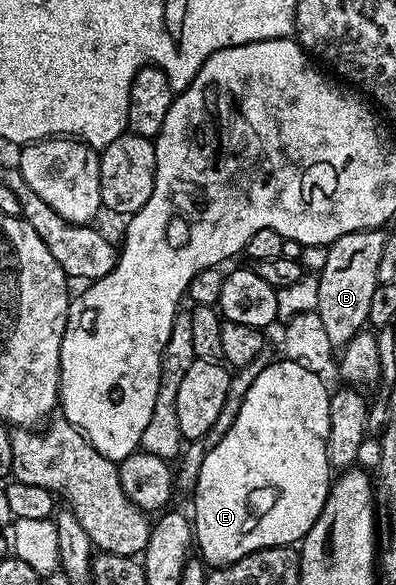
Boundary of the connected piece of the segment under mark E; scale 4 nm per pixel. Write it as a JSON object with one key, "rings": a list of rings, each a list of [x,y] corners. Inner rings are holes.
{"rings":[[[279,358],[261,370],[257,378],[253,381],[253,386],[245,393],[244,401],[241,403],[241,410],[237,410],[237,420],[233,426],[229,426],[229,432],[209,454],[205,455],[205,460],[201,464],[199,481],[197,481],[193,493],[195,500],[195,512],[193,511],[193,540],[197,545],[197,552],[208,565],[222,566],[232,564],[245,554],[253,554],[262,548],[281,548],[284,546],[295,546],[302,541],[304,536],[309,534],[313,522],[321,514],[321,510],[327,501],[327,495],[331,492],[333,483],[333,469],[327,457],[327,435],[329,434],[329,402],[331,392],[324,377],[313,370],[307,370],[299,366],[296,361],[286,358]]]}

